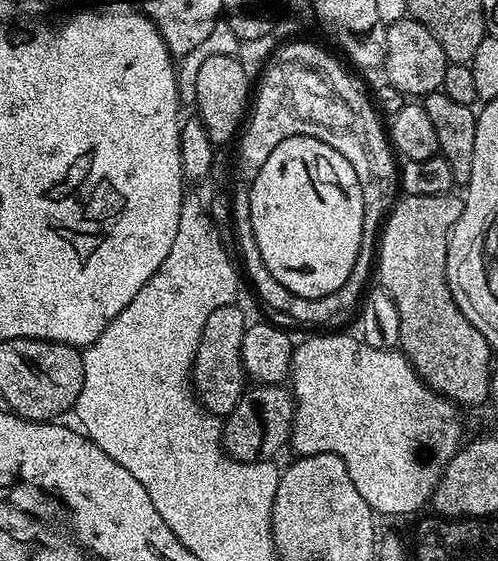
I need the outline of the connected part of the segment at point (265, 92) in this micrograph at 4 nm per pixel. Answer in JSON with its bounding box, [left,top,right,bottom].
[235,60,399,236]

